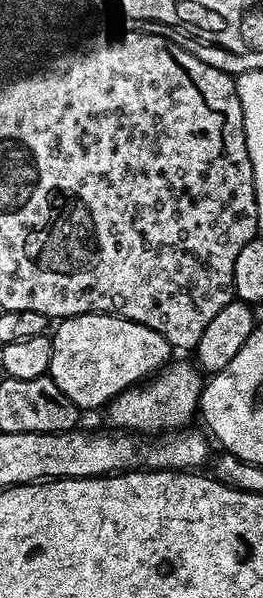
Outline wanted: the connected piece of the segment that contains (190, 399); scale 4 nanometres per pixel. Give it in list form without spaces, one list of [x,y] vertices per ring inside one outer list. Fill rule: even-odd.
[[[168,363],[158,374],[133,388],[127,388],[106,405],[105,413],[112,429],[126,430],[131,434],[158,434],[186,428],[194,421],[191,419],[196,419],[204,377],[194,363],[175,363]]]

